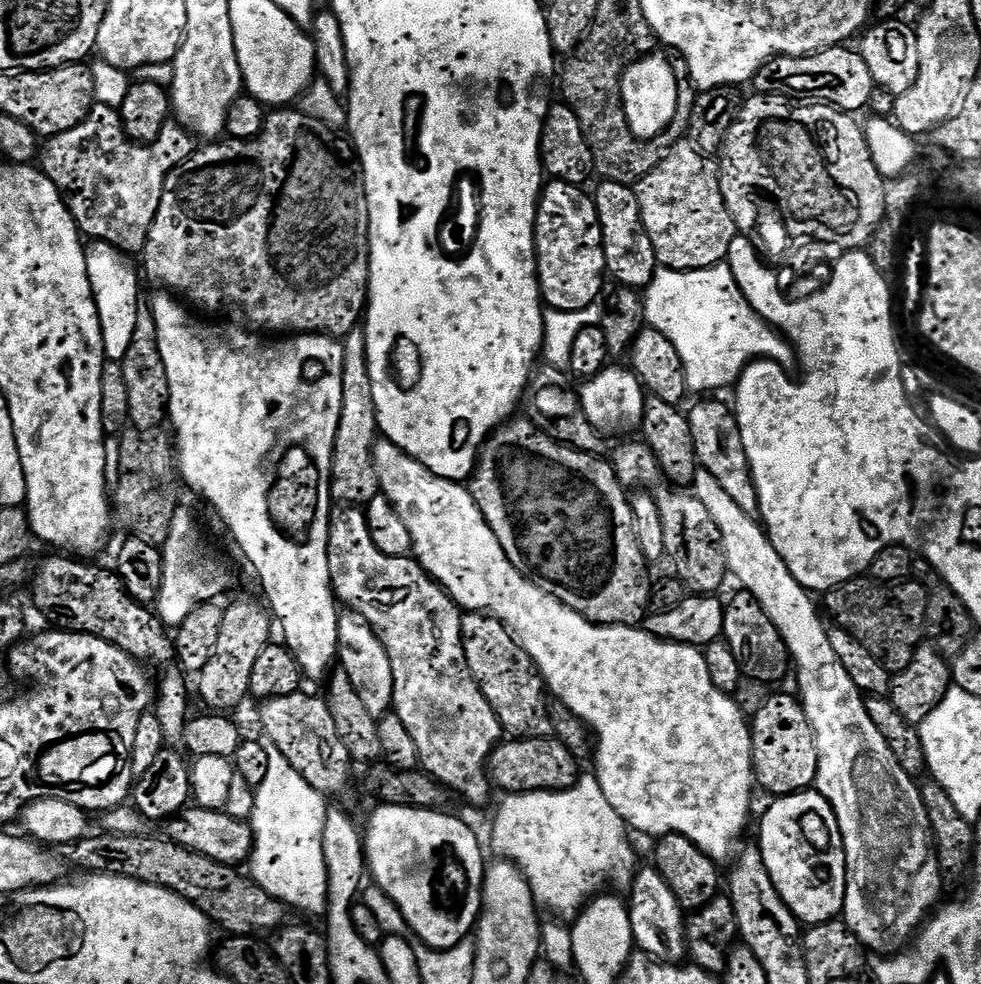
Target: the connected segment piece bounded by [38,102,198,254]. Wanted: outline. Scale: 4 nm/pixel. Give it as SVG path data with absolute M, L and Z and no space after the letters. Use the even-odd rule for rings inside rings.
M97 102L93 104L87 118L74 126L74 130L66 130L43 141L38 152L38 164L50 178L50 182L54 182L67 197L68 209L72 211L76 226L85 237L110 243L125 254L140 254L148 241L150 226L154 226L166 178L179 164L191 158L197 147L197 137L177 122L165 124L158 138L154 138L149 144L137 144L124 133L119 111L113 105L111 108L108 104Z

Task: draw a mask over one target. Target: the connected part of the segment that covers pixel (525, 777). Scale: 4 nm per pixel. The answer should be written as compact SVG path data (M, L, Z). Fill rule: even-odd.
M549 738L547 740L505 739L496 745L496 749L488 757L486 765L493 785L497 789L505 788L503 791L508 794L518 792L560 792L564 788L573 788L582 772L582 769L579 767L581 768L581 765L578 763L576 756L570 754L568 747L555 738Z

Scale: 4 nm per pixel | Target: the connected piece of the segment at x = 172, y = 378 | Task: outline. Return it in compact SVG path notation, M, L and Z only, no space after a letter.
M163 294L150 301L154 314L154 326L158 326L158 350L162 350L162 366L166 366L166 378L170 386L168 399L168 420L170 428L176 431L174 444L178 449L178 476L201 496L220 515L222 523L228 527L230 535L236 539L240 552L252 563L260 584L264 587L263 599L278 625L283 643L294 654L301 673L312 680L323 681L326 673L337 663L340 643L338 642L338 622L340 612L335 592L332 591L330 562L328 561L328 520L332 517L334 501L332 498L332 451L338 430L338 418L342 414L342 362L346 352L339 339L322 336L319 332L288 334L283 338L268 338L263 344L255 331L236 324L199 324L193 313L175 295Z

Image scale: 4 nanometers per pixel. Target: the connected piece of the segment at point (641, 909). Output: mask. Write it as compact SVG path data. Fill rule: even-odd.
M654 866L641 867L630 885L631 892L632 900L627 901L627 906L635 947L643 955L653 956L665 964L680 964L688 950L688 942L684 939L686 913L674 898L674 890L666 886L666 878L662 878Z

